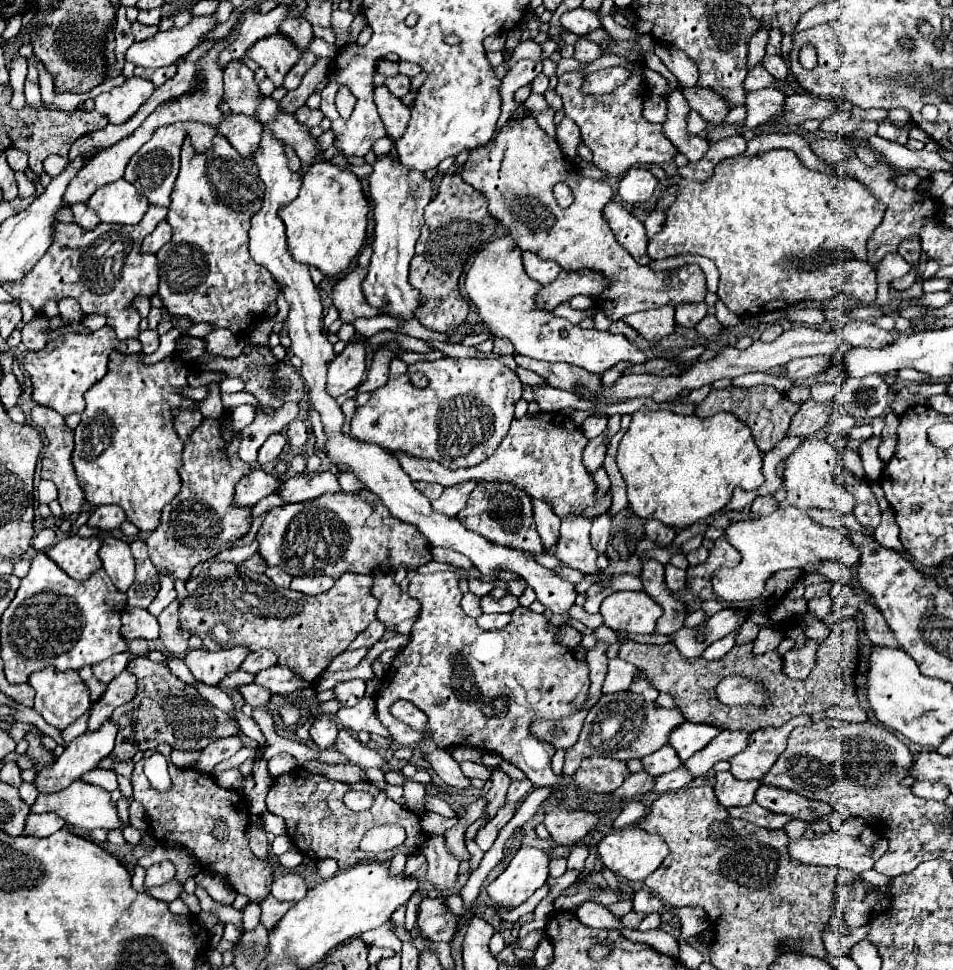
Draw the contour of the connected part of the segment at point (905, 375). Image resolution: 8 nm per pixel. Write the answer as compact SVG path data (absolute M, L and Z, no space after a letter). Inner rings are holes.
M903 368L898 371L895 376L891 376L891 385L894 383L895 379L900 379L906 382L922 383L928 379L928 376L915 369Z

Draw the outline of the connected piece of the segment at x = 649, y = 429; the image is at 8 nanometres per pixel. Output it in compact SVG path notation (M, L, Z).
M641 407L631 415L631 425L619 443L615 461L627 483L629 509L641 519L657 519L673 529L685 529L723 509L731 501L735 487L753 491L765 481L761 471L763 453L757 451L747 425L739 423L731 413L717 413L713 417L699 419L695 415L677 415L671 409L653 411Z

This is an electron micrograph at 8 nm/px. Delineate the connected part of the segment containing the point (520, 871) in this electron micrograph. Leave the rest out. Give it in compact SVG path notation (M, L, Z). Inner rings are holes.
M523 845L509 861L509 867L487 887L491 901L505 909L519 907L545 885L549 861L551 857L543 849Z

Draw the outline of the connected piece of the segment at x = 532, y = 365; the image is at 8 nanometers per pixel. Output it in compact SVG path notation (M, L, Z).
M515 353L513 355L517 365L535 371L537 375L541 375L549 385L559 387L559 389L567 389L571 391L571 383L575 383L575 379L579 379L581 383L591 383L591 387L595 387L595 383L601 381L601 377L591 375L589 371L583 371L575 365L567 365L567 363L547 363L547 361L535 361L535 359L527 359L525 355Z

